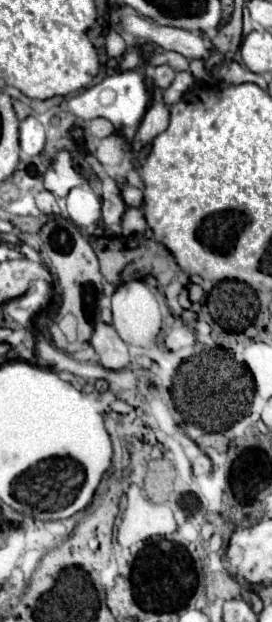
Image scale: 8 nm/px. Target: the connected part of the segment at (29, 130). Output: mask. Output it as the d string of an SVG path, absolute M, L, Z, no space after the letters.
M34 115L26 117L20 123L20 149L26 155L40 155L44 139L46 139L46 129Z

